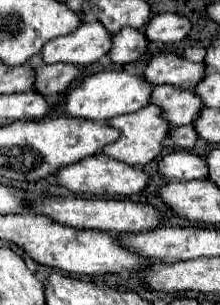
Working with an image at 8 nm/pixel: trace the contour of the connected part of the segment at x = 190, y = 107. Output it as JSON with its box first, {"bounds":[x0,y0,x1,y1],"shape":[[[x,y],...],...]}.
{"bounds":[151,85,203,125],"shape":[[[169,85],[153,87],[151,99],[153,105],[161,107],[163,117],[169,125],[189,125],[195,121],[197,113],[203,109],[199,97],[193,91],[181,91]]]}

